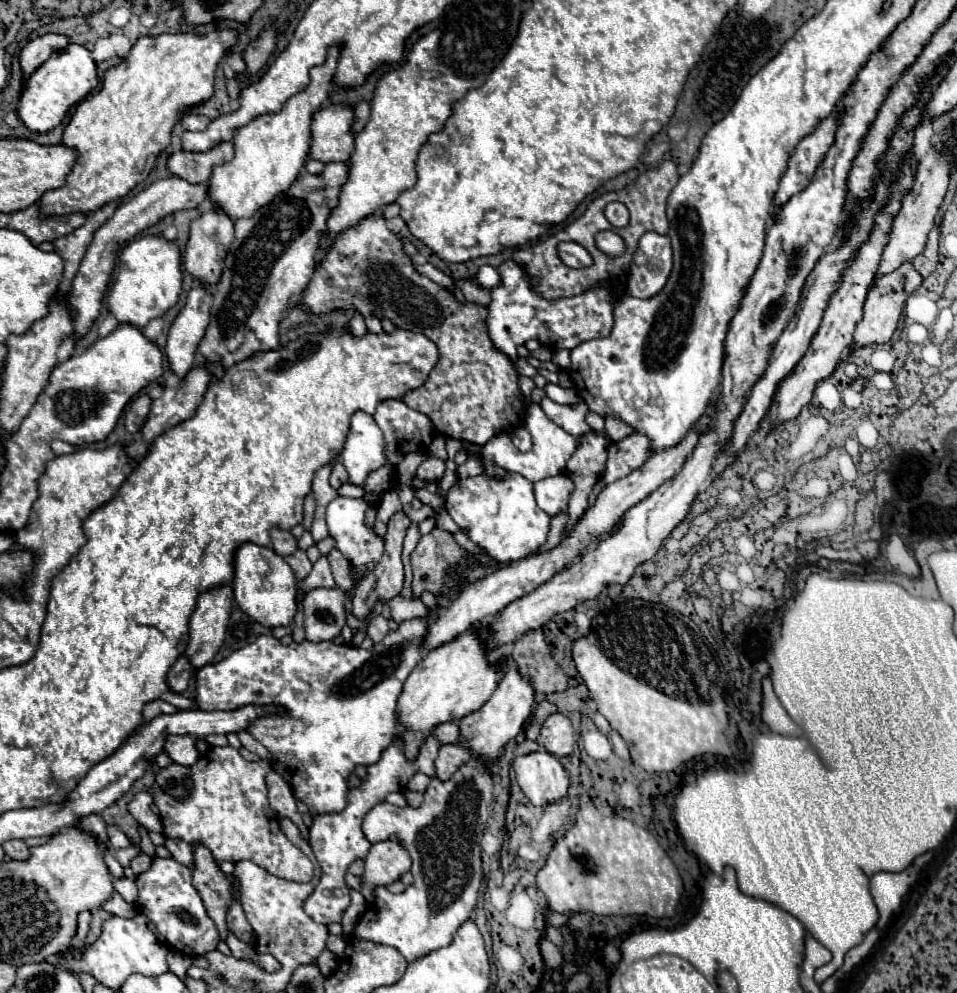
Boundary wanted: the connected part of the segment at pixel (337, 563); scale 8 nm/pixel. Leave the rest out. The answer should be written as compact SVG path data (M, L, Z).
M331 549L327 559L329 559L329 565L333 569L333 577L335 577L337 585L341 587L341 591L345 591L349 595L351 593L351 579L349 579L351 565L349 565L349 561L337 549Z

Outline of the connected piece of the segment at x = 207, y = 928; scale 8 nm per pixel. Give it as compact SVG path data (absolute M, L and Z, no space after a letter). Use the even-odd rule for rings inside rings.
M155 857L151 863L151 869L137 875L137 887L139 887L139 911L149 917L149 921L155 925L155 929L167 939L169 945L190 957L199 957L217 949L219 943L219 931L213 923L213 919L207 915L203 901L197 893L197 889L191 883L191 869L175 861L173 857L161 859ZM187 911L197 919L197 925L185 923L177 913Z

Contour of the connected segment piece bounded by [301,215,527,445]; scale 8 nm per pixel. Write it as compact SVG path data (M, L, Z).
M371 215L363 219L357 227L351 227L335 237L331 249L317 265L313 279L303 291L301 305L305 309L309 307L315 313L351 307L361 311L363 315L375 313L377 317L389 317L395 327L431 337L431 341L435 341L439 349L439 361L433 367L429 379L421 387L409 391L403 397L403 403L427 415L439 433L451 439L469 441L473 445L485 445L491 437L499 433L509 433L513 429L523 427L527 415L527 401L517 383L519 373L515 369L515 363L493 345L487 333L487 307L469 301L461 303L445 287L433 283L425 275L419 275L413 269L411 259L403 253L399 237L385 227L385 219L381 215Z

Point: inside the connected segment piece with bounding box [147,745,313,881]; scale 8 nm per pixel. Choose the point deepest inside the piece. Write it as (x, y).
(229, 810)

